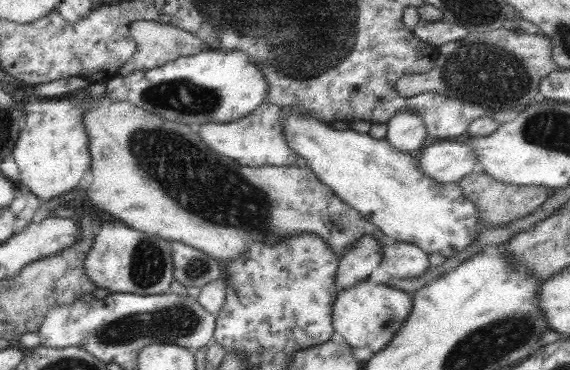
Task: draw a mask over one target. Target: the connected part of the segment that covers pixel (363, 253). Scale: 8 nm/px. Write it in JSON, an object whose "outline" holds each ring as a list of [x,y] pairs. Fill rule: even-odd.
{"outline":[[[362,236],[352,250],[340,257],[335,273],[337,292],[356,286],[371,277],[383,258],[380,246],[378,240],[372,236]]]}

